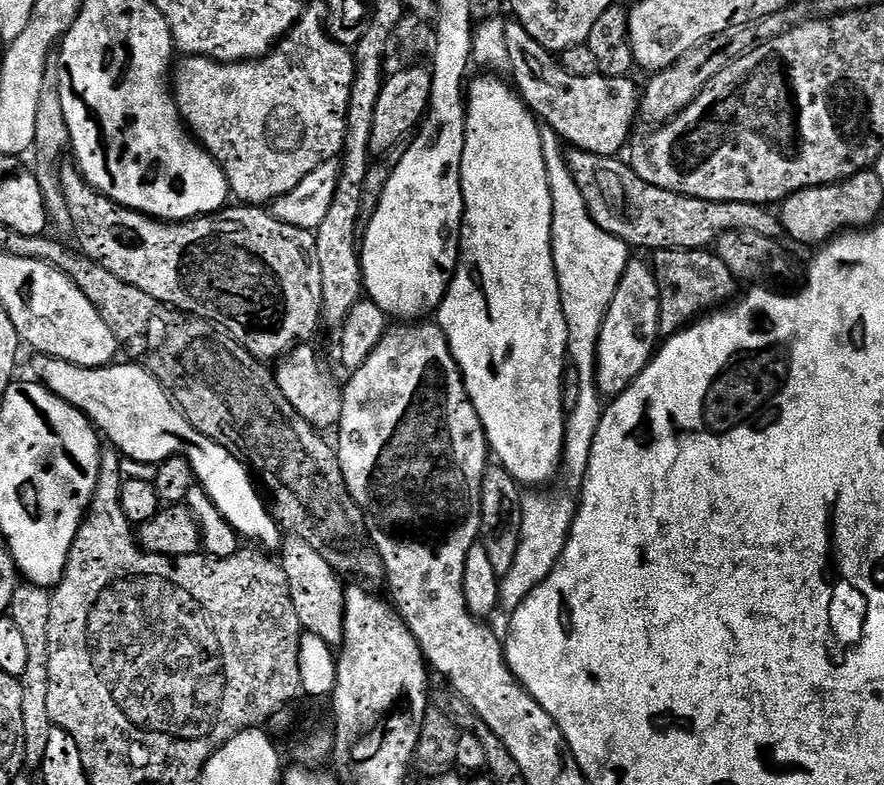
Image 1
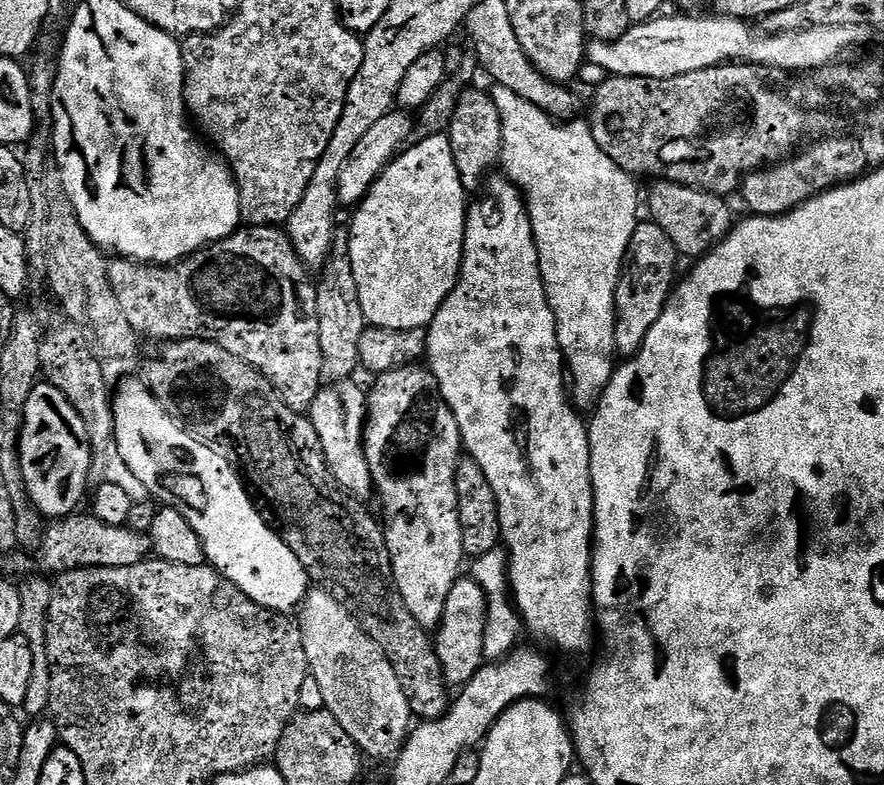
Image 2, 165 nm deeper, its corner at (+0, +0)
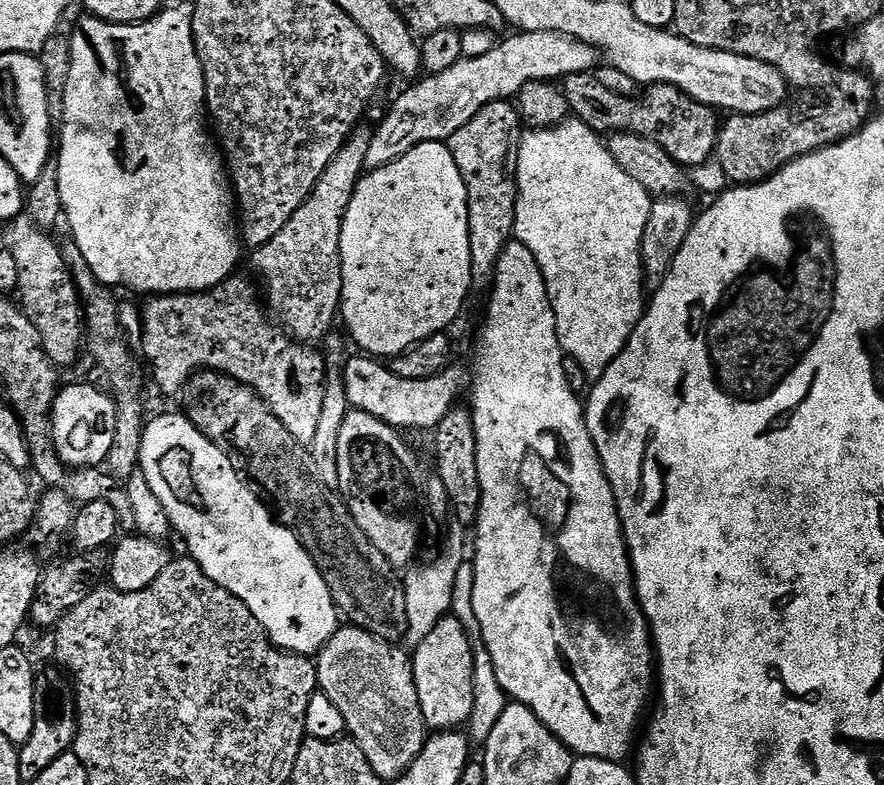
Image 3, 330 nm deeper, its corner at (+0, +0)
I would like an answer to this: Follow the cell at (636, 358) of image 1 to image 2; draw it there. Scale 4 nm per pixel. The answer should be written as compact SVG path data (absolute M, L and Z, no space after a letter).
M651 222L637 223L630 238L628 255L624 257L624 270L620 273L616 291L614 342L621 357L638 355L642 342L646 342L646 334L650 334L650 330L654 330L654 322L662 318L664 308L668 305L668 297L672 295L678 280L676 263L681 263L681 260L674 242L670 242L670 234L666 234L662 226Z

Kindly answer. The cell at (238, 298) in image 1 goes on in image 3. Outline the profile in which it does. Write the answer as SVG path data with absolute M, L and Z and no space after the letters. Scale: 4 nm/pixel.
M233 274L233 275L229 276L227 280L224 280L218 286L214 286L212 288L211 292L175 292L174 294L170 294L169 296L154 296L154 297L151 297L151 299L149 299L147 301L149 303L148 305L146 305L146 306L143 305L142 319L143 319L143 322L144 322L144 334L143 334L143 337L142 337L142 345L144 344L144 354L148 358L148 364L147 364L147 360L146 360L146 368L147 368L147 371L150 373L151 383L152 383L152 380L153 380L153 382L156 383L157 386L160 387L161 390L164 391L166 395L172 396L172 395L175 394L175 392L176 392L176 395L177 395L177 393L179 393L181 391L181 389L183 389L184 385L187 384L188 381L191 380L192 377L195 376L196 373L201 371L201 370L211 370L211 371L214 371L214 372L222 372L222 373L224 373L224 375L232 376L238 382L242 382L246 386L250 386L270 406L270 410L273 412L274 415L276 415L276 417L278 418L278 422L282 422L282 426L286 426L286 430L290 430L290 434L294 434L294 438L298 441L299 444L302 444L302 445L305 445L305 446L311 445L312 439L314 438L314 433L316 431L318 431L318 421L320 420L320 417L322 415L322 398L324 397L324 386L325 386L325 383L326 383L326 356L325 356L325 353L323 351L321 351L321 349L320 349L320 352L319 352L318 349L316 349L316 348L319 348L319 347L309 346L307 343L304 343L304 342L301 342L301 341L298 341L298 340L293 340L291 335L289 335L289 333L287 331L279 332L279 330L276 329L275 326L272 325L270 321L268 321L268 316L267 316L266 313L264 313L264 308L263 308L262 305L260 305L259 298L256 297L256 288L255 288L255 286L252 285L251 282L248 281L246 277L240 276L240 275L241 274Z

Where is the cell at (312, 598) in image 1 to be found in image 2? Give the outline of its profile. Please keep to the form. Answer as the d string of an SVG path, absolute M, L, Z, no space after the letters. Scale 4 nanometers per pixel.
M319 586L313 587L305 596L298 609L298 623L302 646L306 646L308 671L318 682L318 690L322 690L324 708L334 714L339 725L346 730L365 757L391 761L399 756L414 727L414 717L406 690L402 690L402 682L398 682L398 674L394 674L394 666L390 666L390 658L386 658L378 642L367 636L364 627L326 589Z

